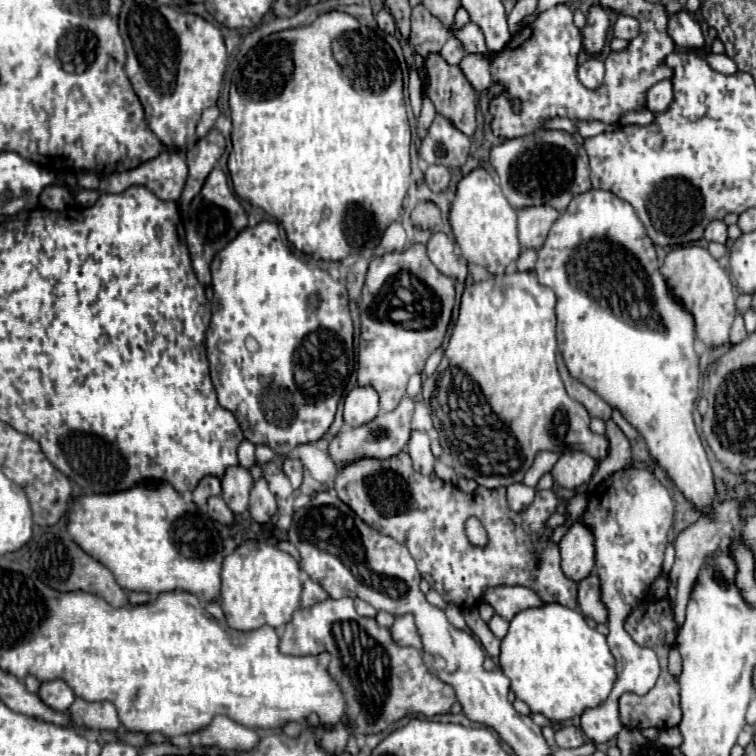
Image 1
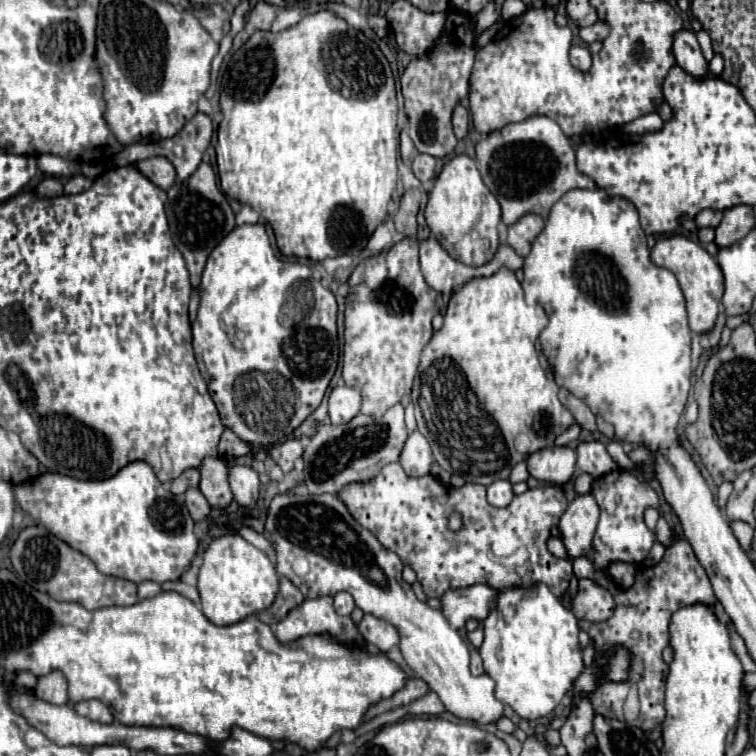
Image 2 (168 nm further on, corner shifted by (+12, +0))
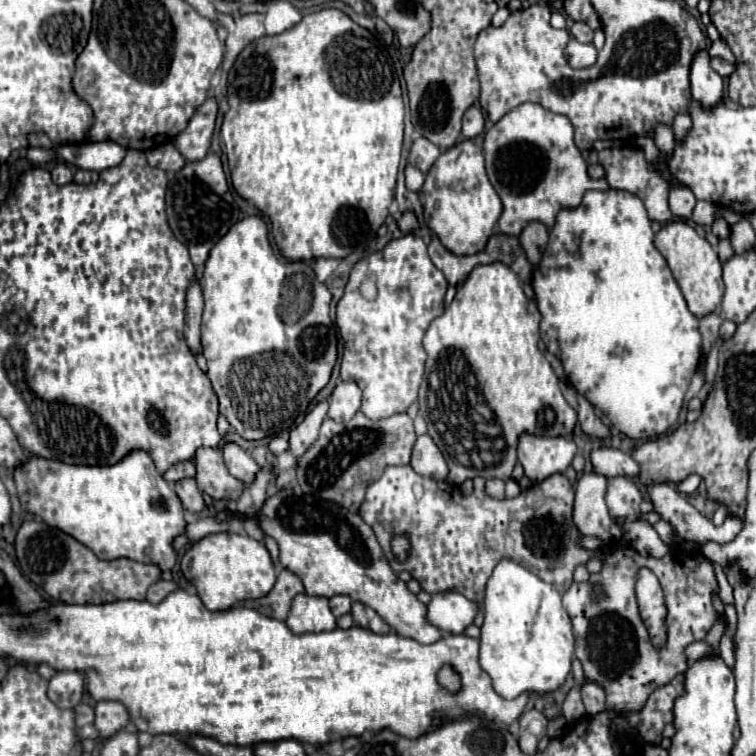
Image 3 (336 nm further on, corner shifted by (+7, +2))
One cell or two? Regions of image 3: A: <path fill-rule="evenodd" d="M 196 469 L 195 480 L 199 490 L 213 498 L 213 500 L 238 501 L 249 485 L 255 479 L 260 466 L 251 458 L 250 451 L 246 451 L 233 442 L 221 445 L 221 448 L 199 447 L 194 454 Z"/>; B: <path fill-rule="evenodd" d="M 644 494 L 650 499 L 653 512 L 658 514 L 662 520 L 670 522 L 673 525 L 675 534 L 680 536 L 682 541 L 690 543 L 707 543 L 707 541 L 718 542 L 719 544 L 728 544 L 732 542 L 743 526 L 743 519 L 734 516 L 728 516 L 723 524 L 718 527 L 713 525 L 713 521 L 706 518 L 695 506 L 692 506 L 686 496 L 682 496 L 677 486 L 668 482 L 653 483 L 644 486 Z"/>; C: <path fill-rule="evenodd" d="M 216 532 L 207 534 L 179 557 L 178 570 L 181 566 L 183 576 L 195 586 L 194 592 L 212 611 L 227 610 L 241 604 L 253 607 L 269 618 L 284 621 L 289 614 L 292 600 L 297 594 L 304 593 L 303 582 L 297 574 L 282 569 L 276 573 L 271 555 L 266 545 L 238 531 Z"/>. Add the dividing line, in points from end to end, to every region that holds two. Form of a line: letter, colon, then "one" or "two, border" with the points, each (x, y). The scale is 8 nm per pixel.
A: two, border (221, 448), (221, 457), (228, 471), (246, 484)
B: one
C: two, border (277, 574), (272, 586), (266, 593), (255, 599), (243, 600), (241, 603)

